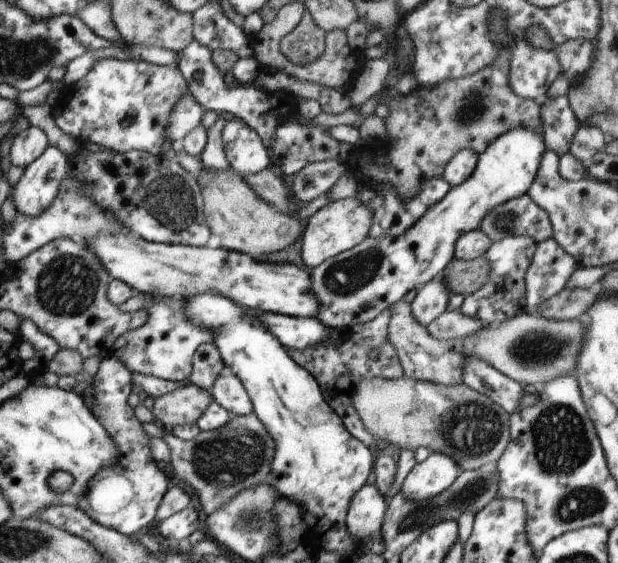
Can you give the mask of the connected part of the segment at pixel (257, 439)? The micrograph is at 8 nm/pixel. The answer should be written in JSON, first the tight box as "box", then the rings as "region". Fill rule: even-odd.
{"box":[161,412,273,516],"region":[[[252,412],[246,416],[231,416],[229,421],[224,426],[218,427],[218,429],[200,430],[190,440],[176,438],[169,430],[163,432],[161,439],[170,450],[169,462],[170,467],[172,467],[172,475],[194,491],[202,514],[205,516],[213,513],[217,508],[221,508],[223,504],[226,504],[226,501],[229,501],[243,488],[268,481],[269,473],[272,471],[273,441],[265,433],[261,422]]]}

